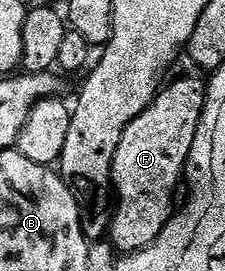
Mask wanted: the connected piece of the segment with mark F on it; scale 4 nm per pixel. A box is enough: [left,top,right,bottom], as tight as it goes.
[110,77,206,255]

